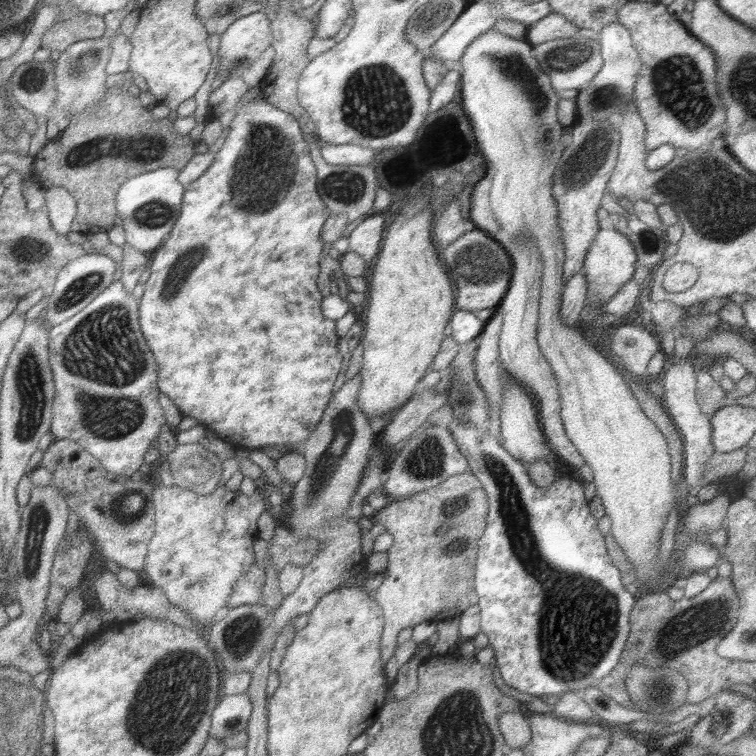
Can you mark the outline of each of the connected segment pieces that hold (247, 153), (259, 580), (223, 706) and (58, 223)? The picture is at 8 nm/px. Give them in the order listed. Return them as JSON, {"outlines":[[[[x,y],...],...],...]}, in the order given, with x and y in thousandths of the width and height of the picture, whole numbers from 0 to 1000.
{"outlines":[[[[335,130],[332,135],[319,140],[319,146],[303,161],[303,177],[298,180],[298,190],[284,204],[279,220],[245,249],[239,280],[234,294],[229,296],[229,304],[221,312],[221,320],[216,320],[213,328],[200,336],[200,349],[197,349],[200,362],[192,376],[192,386],[181,399],[184,399],[187,439],[208,479],[208,497],[210,497],[208,511],[242,545],[242,553],[253,550],[266,563],[282,566],[292,582],[298,582],[311,593],[319,590],[324,595],[343,595],[343,590],[358,590],[358,587],[377,590],[406,582],[409,574],[419,566],[430,545],[430,537],[438,529],[435,521],[440,516],[443,500],[448,497],[454,471],[446,468],[448,444],[443,439],[443,426],[425,418],[422,413],[425,389],[417,381],[417,368],[422,360],[422,336],[427,331],[425,304],[435,286],[438,280],[419,257],[419,225],[414,220],[414,212],[409,209],[409,190],[406,185],[401,185],[401,172],[396,169],[396,159],[388,151],[364,143],[351,130]]],[[[337,743],[332,746],[332,751],[308,772],[308,783],[298,799],[298,807],[329,799],[329,802],[340,802],[348,786],[348,775],[351,775],[351,754],[343,751]]],[[[327,918],[295,921],[279,944],[276,976],[292,979],[324,968],[332,942],[335,942],[335,931],[329,929]]],[[[62,249],[60,251],[60,270],[65,280],[65,294],[70,304],[81,312],[89,312],[94,307],[94,296],[102,286],[102,270],[97,259],[91,259],[91,251],[86,249]]]]}

